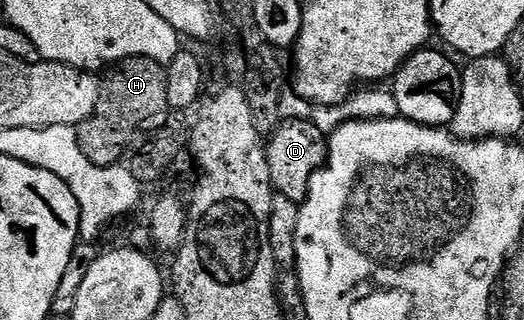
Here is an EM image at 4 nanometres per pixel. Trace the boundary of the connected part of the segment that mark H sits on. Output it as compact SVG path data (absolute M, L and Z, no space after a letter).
M130 57L118 62L112 69L115 70L108 75L107 81L105 77L102 82L99 102L93 115L89 115L89 119L85 119L77 129L83 154L95 165L104 164L103 153L122 154L130 146L137 135L139 127L136 125L141 118L146 126L151 127L169 113L164 62L148 57Z

